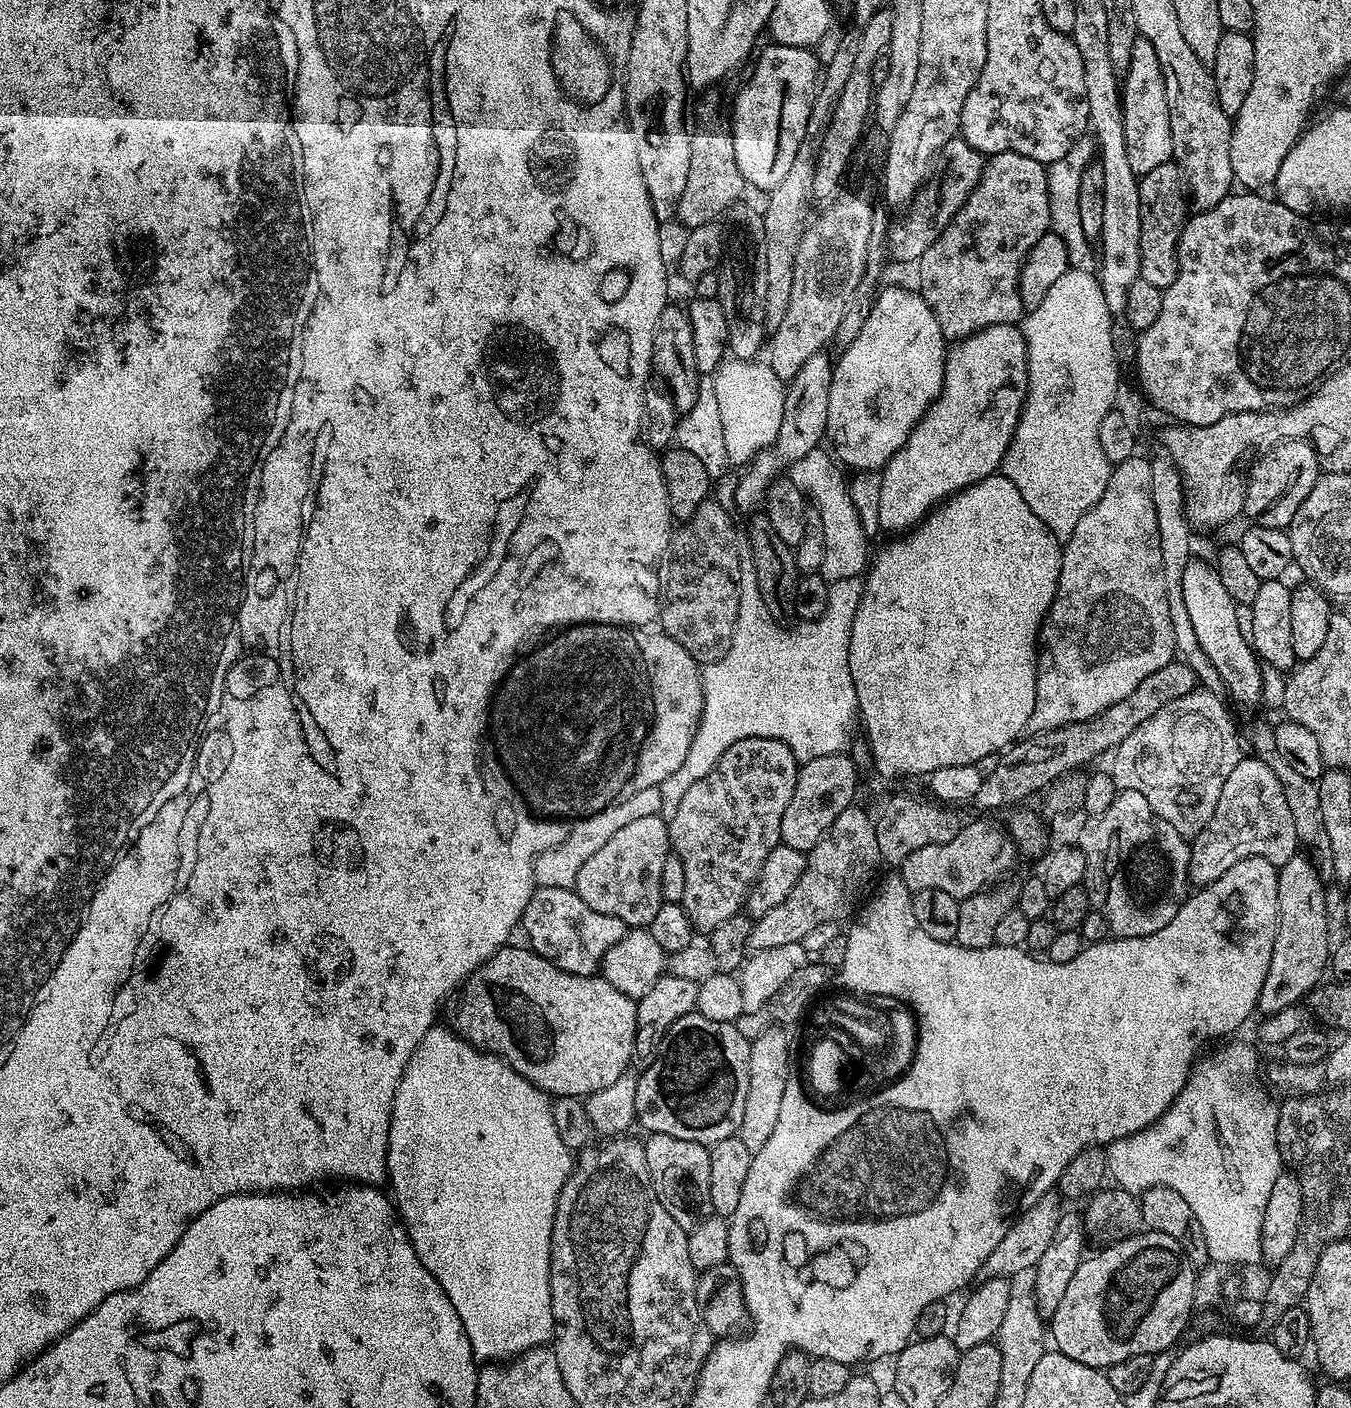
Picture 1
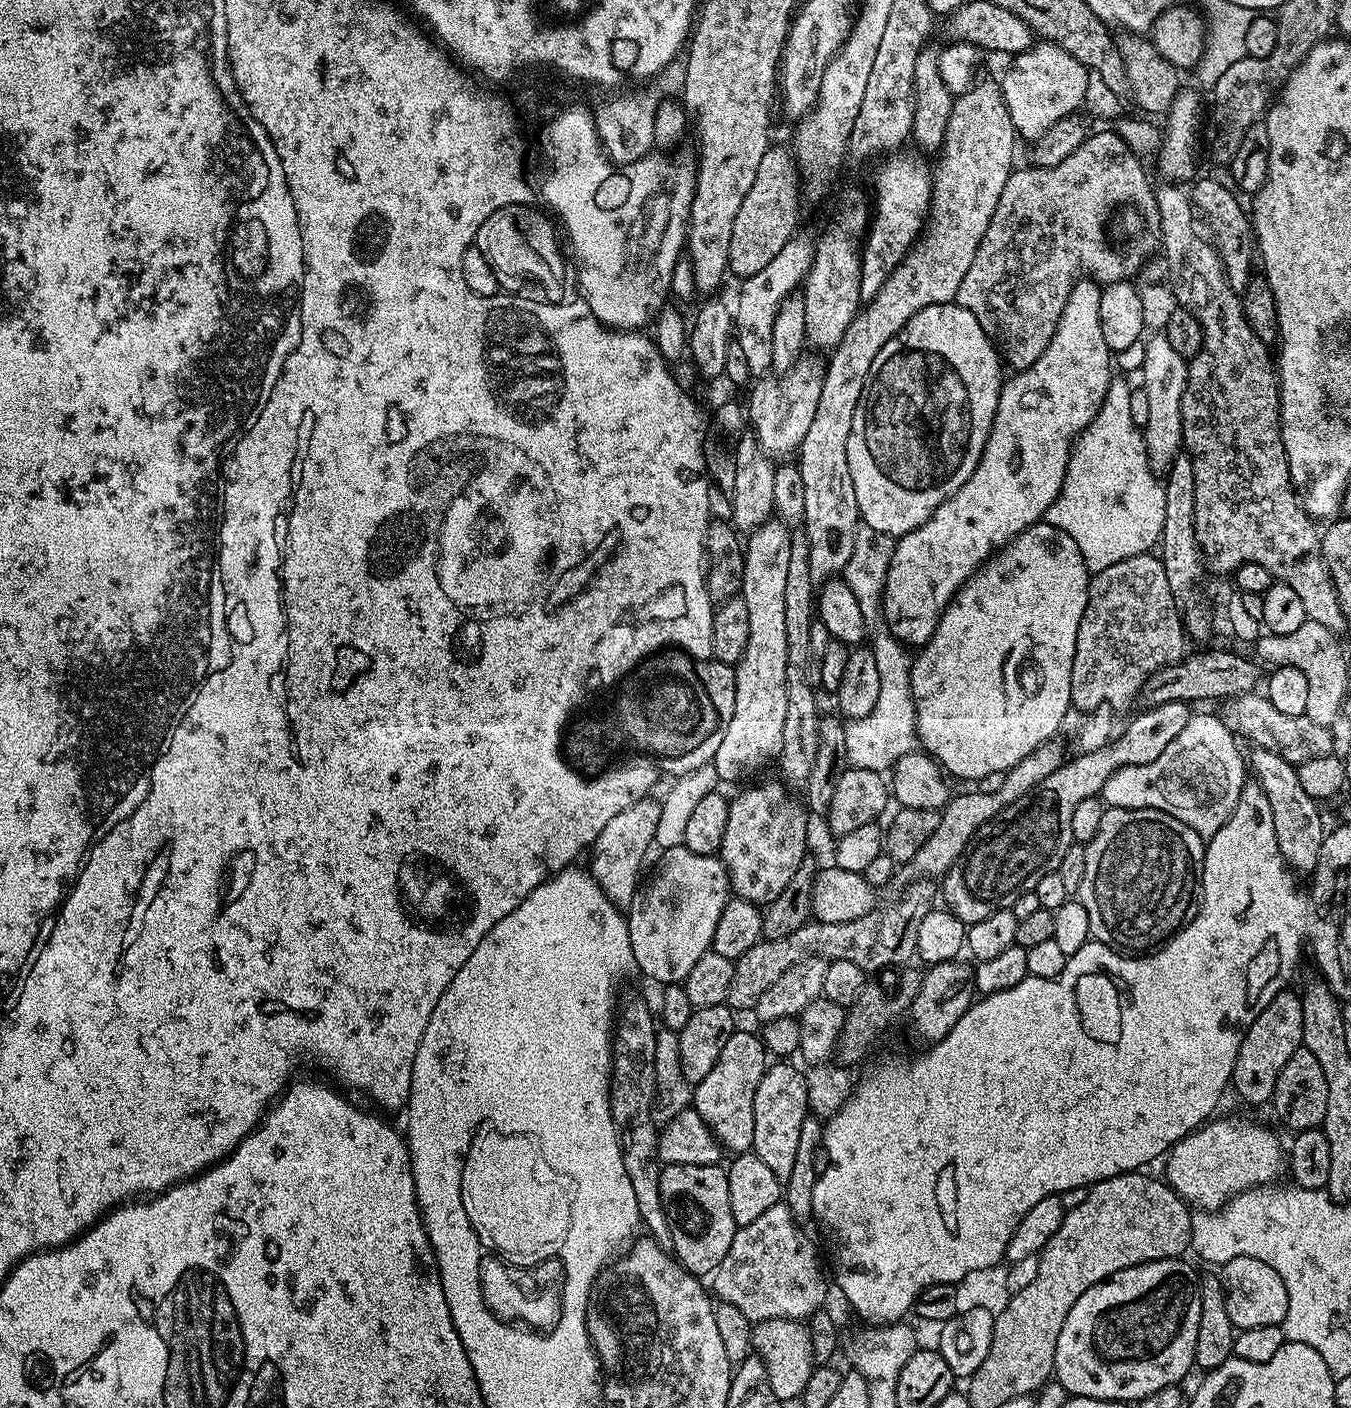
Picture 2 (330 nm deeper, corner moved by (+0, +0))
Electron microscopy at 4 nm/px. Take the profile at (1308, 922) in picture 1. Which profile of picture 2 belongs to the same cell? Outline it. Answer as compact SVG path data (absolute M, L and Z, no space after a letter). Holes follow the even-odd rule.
M1292 990L1279 992L1254 1018L1254 1022L1244 1030L1244 1036L1238 1046L1238 1058L1232 1067L1231 1087L1242 1099L1250 1104L1267 1105L1274 1094L1274 1086L1278 1082L1278 1074L1282 1074L1282 1066L1290 1062L1294 1050L1302 1047L1304 1035L1302 1034L1302 1002L1297 993Z

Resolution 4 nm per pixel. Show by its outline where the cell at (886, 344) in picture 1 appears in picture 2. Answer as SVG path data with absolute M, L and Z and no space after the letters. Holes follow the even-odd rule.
M955 302L928 306L926 310L914 314L914 318L910 318L910 322L906 322L904 329L894 338L890 338L890 342L886 342L886 346L882 346L882 350L878 350L878 358L874 358L874 362L870 366L870 374L864 384L862 398L858 398L858 410L854 410L854 422L850 426L850 442L846 442L846 462L850 466L850 482L854 482L854 498L858 502L861 521L867 527L893 538L905 536L908 532L921 528L932 517L935 508L944 500L949 500L970 478L970 474L974 474L984 453L984 447L994 422L994 414L998 410L1002 383L1000 368L1002 369L1002 362L998 357L997 349L982 328L978 326L974 314L970 314L961 304Z

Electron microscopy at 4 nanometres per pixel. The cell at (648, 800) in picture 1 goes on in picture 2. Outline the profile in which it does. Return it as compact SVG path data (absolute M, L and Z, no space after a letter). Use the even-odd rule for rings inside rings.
M642 798L634 802L634 806L622 810L622 814L614 814L614 818L610 818L606 826L602 826L602 834L598 834L595 844L590 848L590 853L592 852L590 874L608 899L621 910L631 905L632 898L638 891L636 879L640 876L640 863L643 862L648 847L650 849L653 847L658 830L658 818L662 818L660 800L648 799L652 798Z

